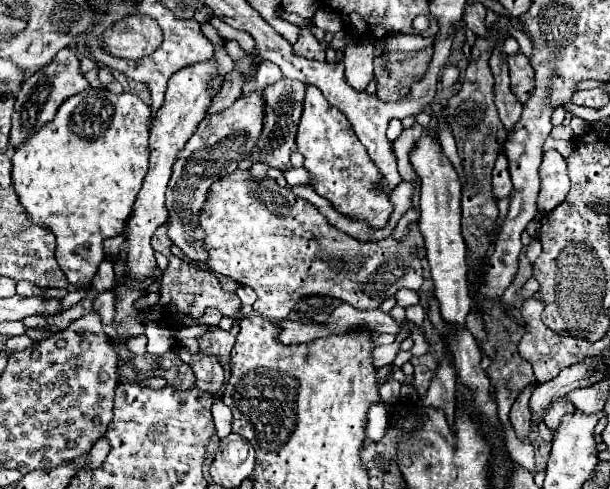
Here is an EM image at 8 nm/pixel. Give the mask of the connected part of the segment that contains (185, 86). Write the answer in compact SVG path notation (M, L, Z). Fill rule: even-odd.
M213 56L213 60L207 62L199 62L199 64L191 64L191 68L183 68L179 72L175 72L175 76L171 76L169 80L169 88L165 94L165 104L159 110L153 128L149 132L149 150L151 150L151 160L149 160L149 172L143 180L143 188L137 194L133 212L127 220L127 240L131 242L131 248L127 250L127 280L123 280L121 286L115 288L117 300L115 300L115 322L119 324L117 334L119 340L123 342L123 350L119 352L121 360L129 360L131 352L125 348L125 340L131 336L141 336L143 334L143 324L135 320L137 310L133 308L133 302L137 298L143 296L145 288L153 282L153 270L157 266L155 256L153 256L153 248L151 248L151 236L155 234L155 230L167 222L167 208L165 208L165 190L171 178L171 168L175 164L175 156L185 148L187 140L195 134L195 128L199 126L199 122L205 118L207 108L211 106L213 98L217 96L215 88L211 86L211 78L217 74L219 66L217 60Z

